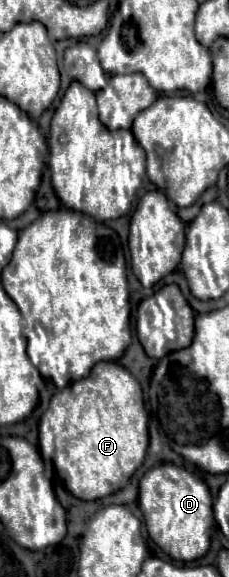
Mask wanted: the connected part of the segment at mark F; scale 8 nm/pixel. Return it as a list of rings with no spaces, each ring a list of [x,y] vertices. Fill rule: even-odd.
[[[113,361],[97,363],[91,369],[89,377],[67,385],[63,391],[51,397],[51,405],[39,422],[38,441],[43,460],[47,461],[47,465],[53,463],[54,470],[63,479],[65,487],[77,499],[93,501],[123,489],[129,477],[141,467],[149,445],[147,413],[141,385],[123,365]]]

